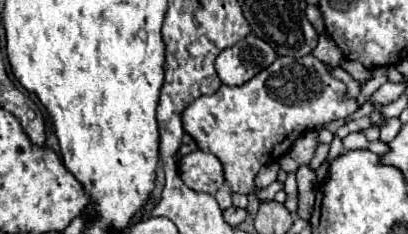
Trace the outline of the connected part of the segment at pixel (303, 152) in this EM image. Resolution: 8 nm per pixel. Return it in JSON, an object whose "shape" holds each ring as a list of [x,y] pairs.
{"shape":[[[317,126],[317,128],[313,128],[313,130],[305,132],[305,134],[303,134],[295,144],[293,144],[293,148],[289,150],[289,156],[291,156],[293,160],[297,160],[299,164],[309,166],[311,158],[315,156],[315,150],[317,150],[317,146],[319,146],[317,136],[319,136],[319,132],[321,132],[321,130],[323,130],[323,128],[321,128],[321,126]]]}

